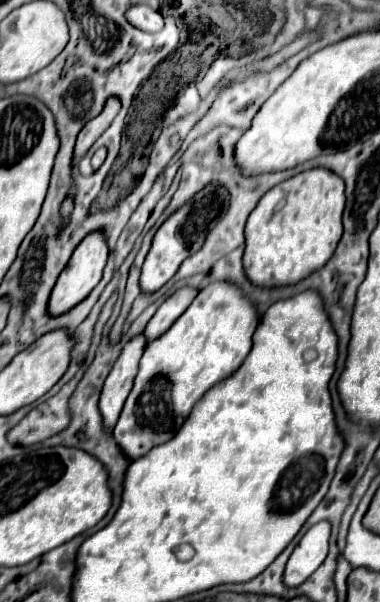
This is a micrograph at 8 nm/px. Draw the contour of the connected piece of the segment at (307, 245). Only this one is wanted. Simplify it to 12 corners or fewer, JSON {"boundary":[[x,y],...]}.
{"boundary":[[344,180],[276,184],[246,222],[254,284],[294,284],[342,238]]}

